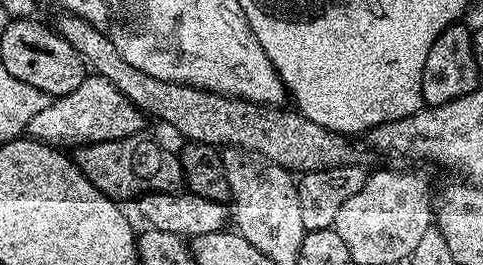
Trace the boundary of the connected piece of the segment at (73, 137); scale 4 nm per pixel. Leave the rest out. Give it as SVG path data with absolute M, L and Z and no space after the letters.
M89 74L83 79L81 86L73 90L73 94L52 99L51 104L45 106L45 110L40 110L29 121L26 135L52 146L82 146L140 135L144 131L143 120L145 121L144 113L131 104L125 94L117 86L113 86L113 82L103 76Z

